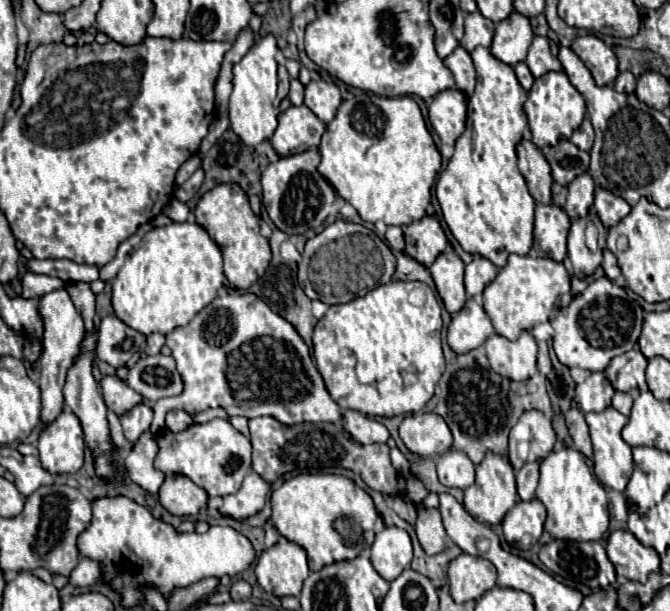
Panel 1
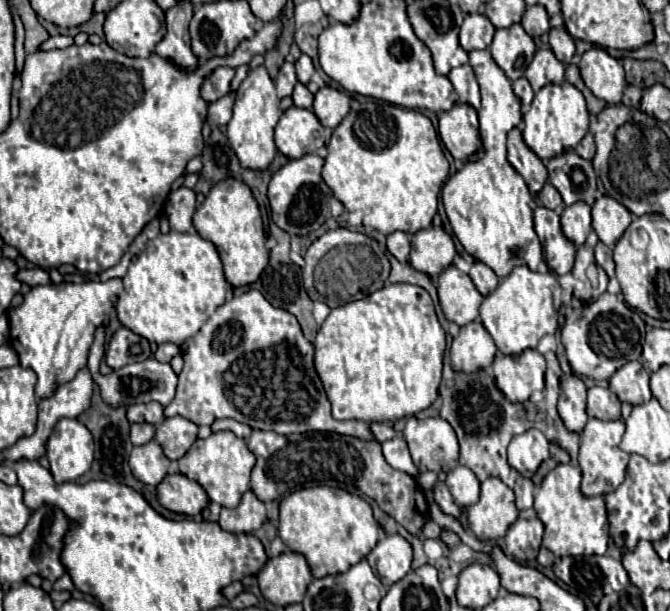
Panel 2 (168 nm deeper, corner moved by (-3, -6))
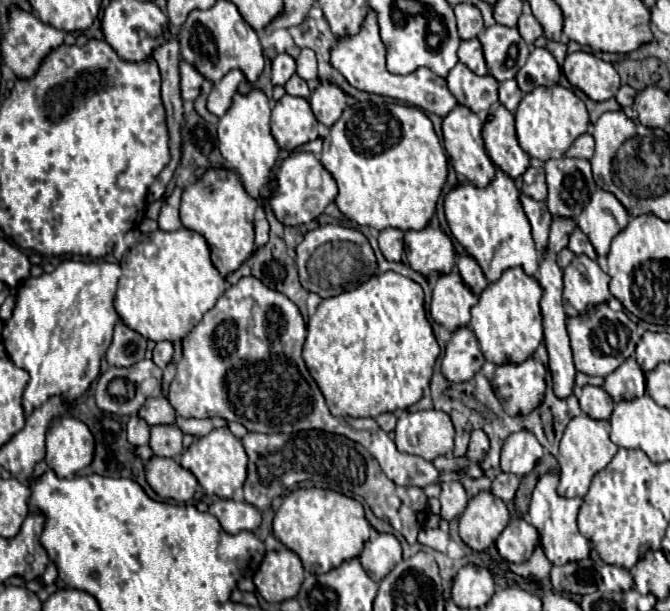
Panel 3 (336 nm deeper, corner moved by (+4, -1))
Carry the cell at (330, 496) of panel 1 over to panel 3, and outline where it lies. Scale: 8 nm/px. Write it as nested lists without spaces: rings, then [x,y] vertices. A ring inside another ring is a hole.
[[[299,488],[291,492],[285,496],[273,520],[275,538],[293,550],[301,558],[303,568],[311,574],[329,572],[331,568],[357,558],[363,544],[369,540],[369,530],[371,526],[365,520],[363,506],[357,500],[321,488]]]

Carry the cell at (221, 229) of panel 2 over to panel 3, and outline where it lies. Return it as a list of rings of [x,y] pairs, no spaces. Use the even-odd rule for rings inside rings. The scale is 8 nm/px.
[[[209,168],[201,178],[195,178],[181,196],[181,222],[185,228],[199,232],[211,250],[211,262],[221,276],[235,272],[253,252],[253,214],[257,202],[243,190],[237,174],[227,168]]]

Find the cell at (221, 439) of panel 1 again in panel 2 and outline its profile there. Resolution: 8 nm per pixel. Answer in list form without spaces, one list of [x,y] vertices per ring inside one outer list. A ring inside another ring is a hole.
[[[216,431],[208,439],[194,441],[194,445],[186,451],[186,455],[176,461],[178,473],[200,483],[202,489],[208,493],[210,501],[230,509],[234,509],[242,493],[250,489],[250,471],[254,463],[256,463],[256,457],[248,449],[246,441],[238,439],[232,431]]]

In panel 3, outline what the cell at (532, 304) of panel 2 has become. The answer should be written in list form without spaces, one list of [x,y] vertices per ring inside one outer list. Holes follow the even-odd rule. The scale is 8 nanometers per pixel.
[[[509,268],[503,276],[489,284],[477,306],[471,308],[471,330],[475,332],[485,360],[493,364],[521,364],[543,342],[543,318],[541,318],[541,286],[535,278],[527,276],[521,268]]]

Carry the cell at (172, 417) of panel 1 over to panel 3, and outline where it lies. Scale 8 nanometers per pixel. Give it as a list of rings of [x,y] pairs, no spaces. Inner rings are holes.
[[[175,424],[153,426],[151,428],[151,442],[149,442],[149,446],[151,446],[155,456],[173,458],[173,456],[183,452],[181,440],[183,440],[183,432]]]

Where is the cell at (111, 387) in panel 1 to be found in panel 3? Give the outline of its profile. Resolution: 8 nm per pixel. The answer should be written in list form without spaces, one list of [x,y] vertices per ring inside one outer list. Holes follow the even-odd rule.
[[[165,396],[159,398],[149,398],[143,408],[139,410],[139,414],[147,420],[147,424],[155,426],[155,424],[175,424],[177,412],[175,408],[171,408],[169,400]]]

